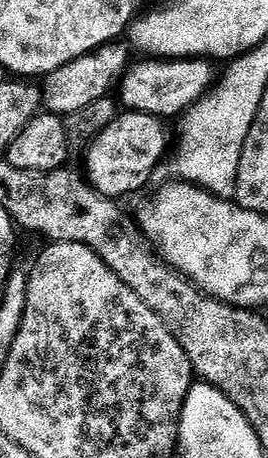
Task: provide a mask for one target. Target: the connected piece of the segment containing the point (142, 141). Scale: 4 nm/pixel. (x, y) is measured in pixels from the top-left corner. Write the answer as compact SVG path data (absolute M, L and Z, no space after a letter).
M132 111L122 112L122 117L117 117L97 138L93 141L93 146L89 149L89 158L85 165L89 168L87 180L94 189L97 189L103 196L114 199L122 199L128 193L137 193L149 181L149 176L157 169L157 164L164 162L167 157L165 148L170 148L171 137L165 130L166 122L160 117L152 117L146 113L135 113Z

